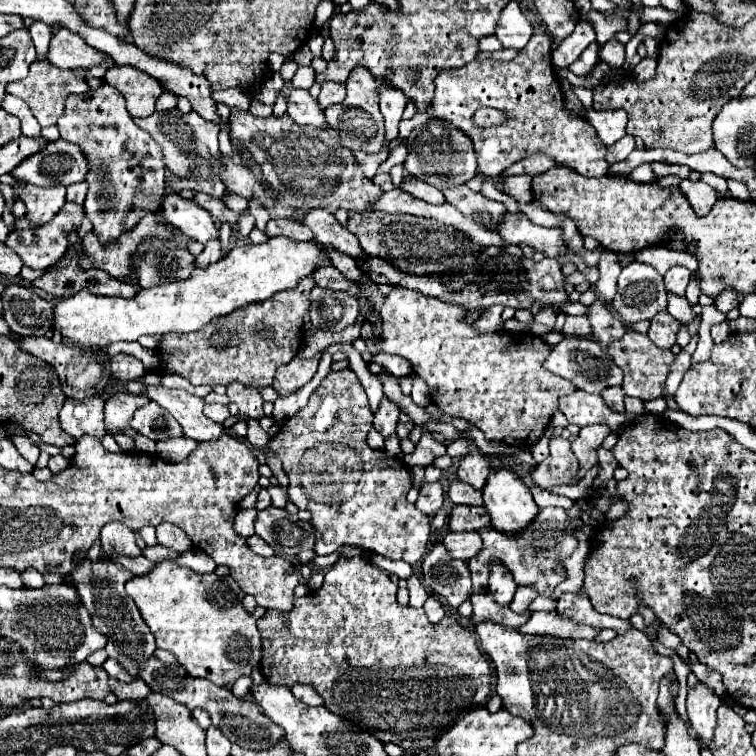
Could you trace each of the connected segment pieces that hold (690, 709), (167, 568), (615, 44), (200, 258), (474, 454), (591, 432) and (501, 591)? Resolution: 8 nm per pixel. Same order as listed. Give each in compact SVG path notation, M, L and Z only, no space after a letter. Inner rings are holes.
M697 683L687 689L687 715L691 729L701 737L703 743L711 743L715 729L715 713L721 705L721 697L707 685Z
M161 561L149 573L131 577L127 595L135 601L143 621L155 635L157 647L171 651L193 677L227 687L239 677L251 675L261 659L257 619L243 609L245 593L231 577L195 573L189 567Z
M611 39L611 41L607 41L607 43L601 47L599 57L601 57L607 65L611 65L611 67L621 67L623 61L625 61L625 45L621 45L619 41Z
M209 241L209 245L205 245L203 253L195 257L195 265L197 267L205 267L205 265L211 265L211 263L217 263L221 259L221 241Z
M461 433L459 438L469 439L469 451L467 455L461 459L459 463L459 469L457 469L457 477L465 483L469 483L471 487L475 489L483 489L485 487L485 481L489 479L489 473L491 473L491 465L489 465L489 459L477 449L477 445L473 443L473 439L465 433Z
M595 424L583 427L579 435L573 441L573 453L579 461L579 476L584 477L585 473L597 463L597 449L601 447L603 439L611 433L608 425Z
M489 565L489 591L493 593L493 599L499 603L499 605L509 605L513 595L515 595L515 581L513 581L513 575L509 573L509 569L505 569L505 565Z

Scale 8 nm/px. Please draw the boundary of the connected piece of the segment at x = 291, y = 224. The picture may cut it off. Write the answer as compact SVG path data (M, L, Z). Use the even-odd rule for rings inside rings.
M277 219L267 223L267 235L283 235L295 241L313 241L313 231L297 219Z

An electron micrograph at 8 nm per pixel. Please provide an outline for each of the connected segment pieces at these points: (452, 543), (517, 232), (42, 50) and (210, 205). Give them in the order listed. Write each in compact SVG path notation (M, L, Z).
M447 533L443 543L451 553L451 557L463 559L463 561L475 557L483 547L479 533Z
M479 213L483 225L487 225L489 229L497 231L505 243L509 245L529 245L535 251L543 253L545 257L553 257L553 259L561 259L561 263L573 263L581 273L585 273L585 279L595 285L599 279L597 267L589 267L575 251L571 251L563 239L563 229L561 227L539 227L533 225L525 215L511 215L505 213L501 217L499 223L493 223L489 219L487 213Z
M35 21L35 23L31 23L29 33L31 33L33 43L35 43L35 47L37 47L37 57L39 57L39 59L45 59L45 55L47 55L47 51L49 51L49 39L51 39L51 35L53 35L53 33L51 33L51 27L45 25L45 23L41 23L41 21Z
M195 193L193 201L195 201L197 205L201 205L203 209L207 209L207 211L213 215L215 221L219 221L219 223L227 221L227 223L231 225L233 233L237 233L237 221L239 221L239 215L233 213L233 211L229 211L229 209L223 205L221 199L209 197L209 195L205 195L205 193Z

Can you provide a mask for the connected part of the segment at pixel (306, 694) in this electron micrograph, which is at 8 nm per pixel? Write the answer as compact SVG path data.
M293 685L291 693L305 705L323 705L323 697L317 695L311 685Z

